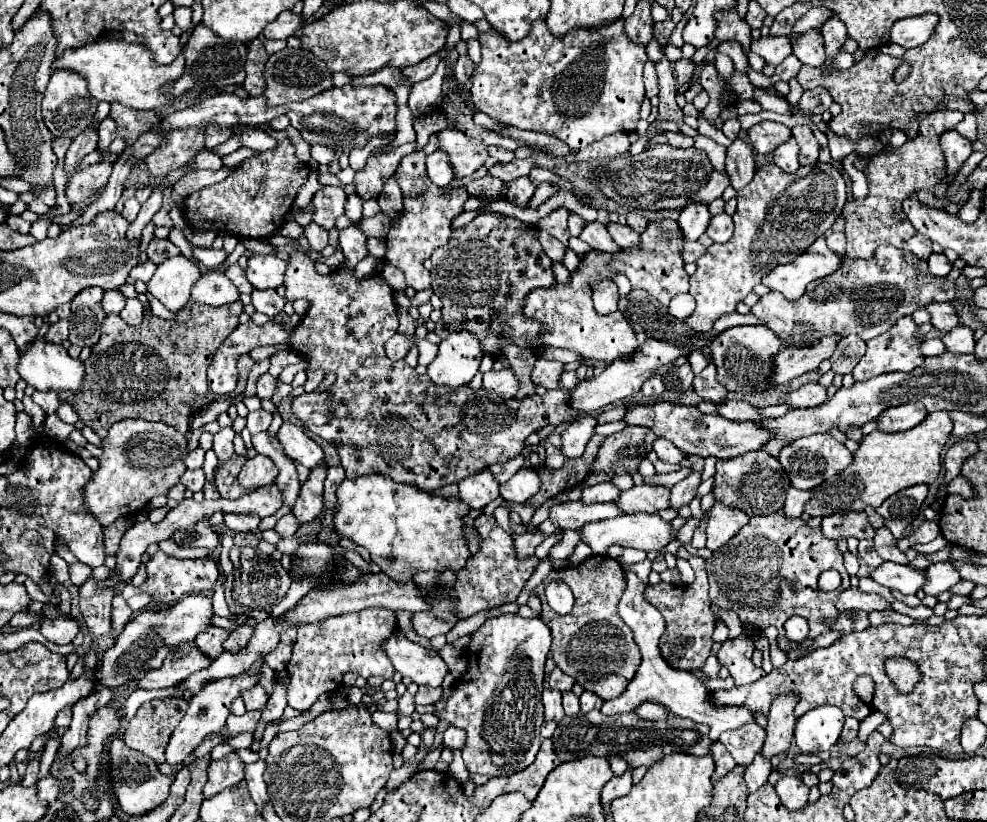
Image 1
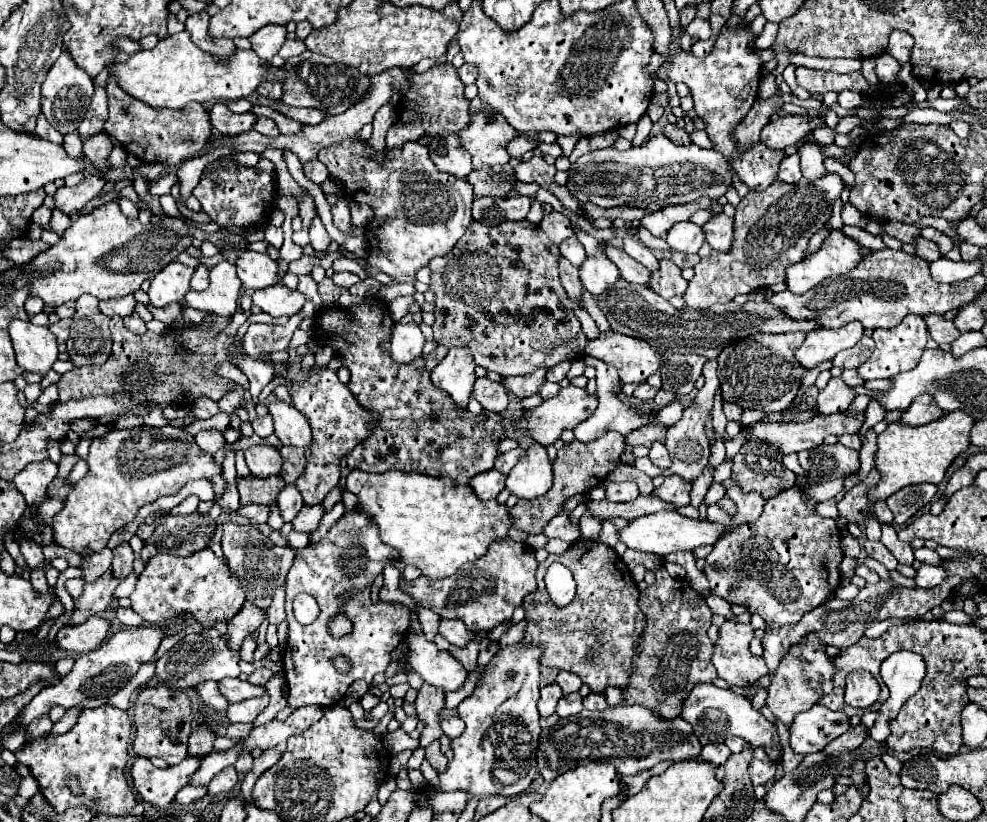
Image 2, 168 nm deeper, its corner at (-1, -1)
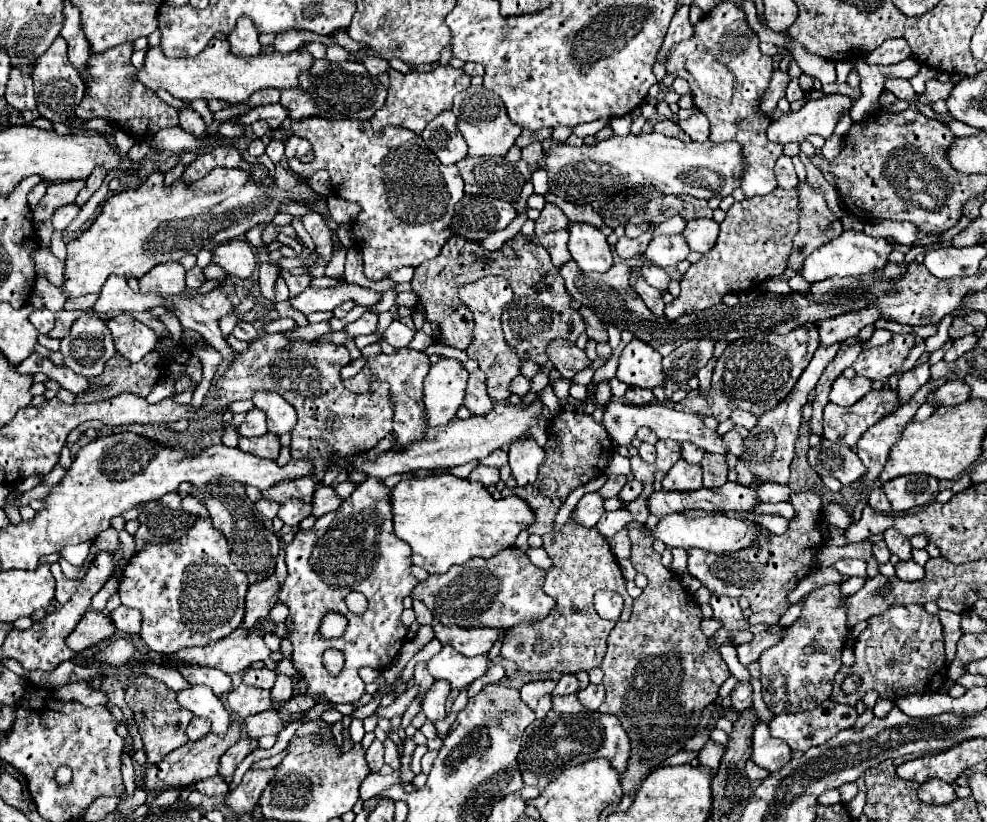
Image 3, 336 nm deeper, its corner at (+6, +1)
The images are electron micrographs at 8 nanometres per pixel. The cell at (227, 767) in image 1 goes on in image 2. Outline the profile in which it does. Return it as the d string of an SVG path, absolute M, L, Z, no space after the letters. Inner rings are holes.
M230 765L230 767L222 769L222 771L210 781L210 785L208 785L208 793L212 793L212 795L226 793L226 791L230 791L236 783L238 783L238 773L236 773L236 769Z

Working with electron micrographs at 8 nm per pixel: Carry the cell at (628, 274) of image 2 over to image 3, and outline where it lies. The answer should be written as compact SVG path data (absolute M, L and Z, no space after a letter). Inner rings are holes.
M629 271L629 273L631 273L631 279L633 279L633 289L635 289L635 293L645 301L645 305L647 305L655 315L663 315L665 303L663 303L663 299L661 299L661 291L655 289L655 287L651 287L651 285L643 279L643 275L637 275L635 271Z

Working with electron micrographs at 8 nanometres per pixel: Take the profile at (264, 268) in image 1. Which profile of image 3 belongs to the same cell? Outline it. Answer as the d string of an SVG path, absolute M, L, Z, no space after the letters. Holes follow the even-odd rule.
M231 239L223 245L219 245L213 251L213 263L217 263L219 267L223 267L225 273L231 273L239 279L249 279L253 275L253 271L259 267L259 259L257 253L253 251L253 247L247 241L241 239Z

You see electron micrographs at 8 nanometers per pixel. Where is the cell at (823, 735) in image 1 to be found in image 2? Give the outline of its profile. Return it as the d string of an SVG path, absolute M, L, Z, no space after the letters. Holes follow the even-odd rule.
M814 705L810 711L798 713L790 727L790 747L798 755L822 751L830 741L850 729L850 717L842 711L830 711L824 705Z

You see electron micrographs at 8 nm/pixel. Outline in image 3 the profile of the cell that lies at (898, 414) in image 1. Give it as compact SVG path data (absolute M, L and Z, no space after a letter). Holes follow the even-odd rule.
M953 381L953 383L945 383L943 387L935 389L935 393L931 393L931 397L927 397L929 403L935 403L939 407L949 407L949 405L959 405L963 401L969 399L969 389L963 381Z

